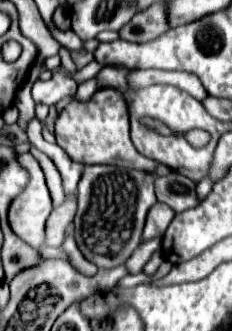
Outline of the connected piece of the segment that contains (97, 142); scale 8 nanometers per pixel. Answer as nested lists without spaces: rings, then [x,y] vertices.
[[[96,90],[90,102],[80,104],[72,100],[56,120],[56,144],[62,146],[74,162],[80,164],[116,164],[138,168],[144,172],[152,172],[158,162],[142,156],[132,140],[130,140],[130,122],[128,122],[128,108],[124,98],[112,90]]]

